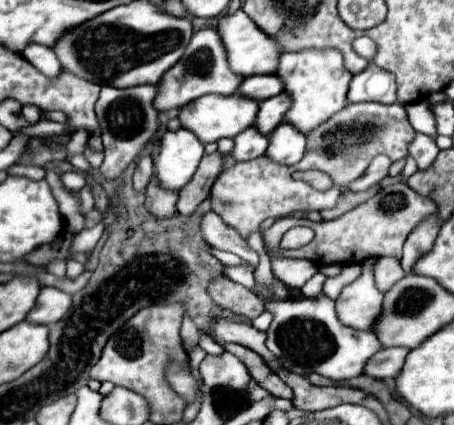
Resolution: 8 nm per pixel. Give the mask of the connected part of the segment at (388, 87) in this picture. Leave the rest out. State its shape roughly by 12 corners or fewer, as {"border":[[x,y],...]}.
{"border":[[371,63],[349,83],[349,101],[397,103],[395,77]]}

